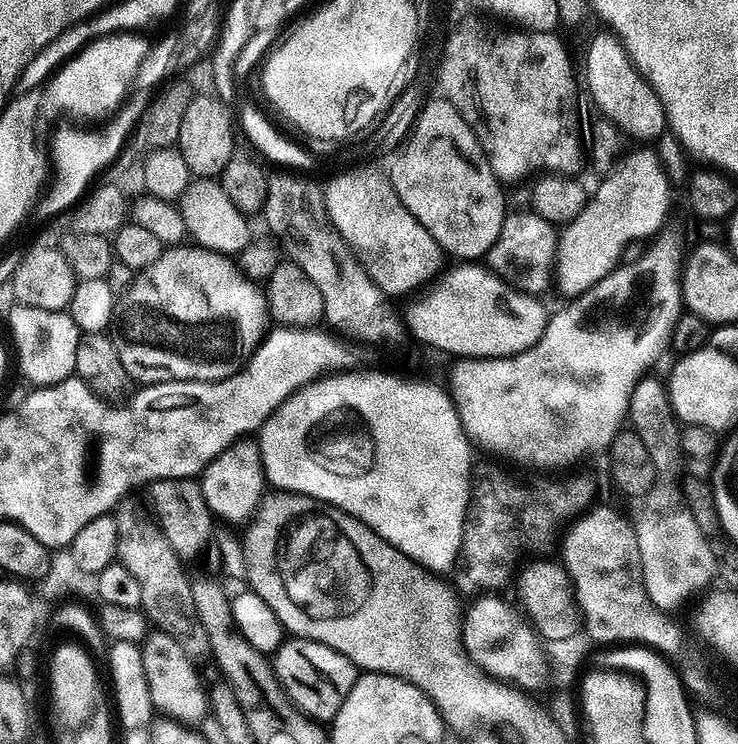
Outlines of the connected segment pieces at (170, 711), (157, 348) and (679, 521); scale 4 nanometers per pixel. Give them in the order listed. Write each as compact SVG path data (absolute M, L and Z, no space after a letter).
M156 630L149 635L148 639L143 641L140 649L142 654L142 664L146 670L146 682L150 686L150 698L152 707L161 717L175 721L185 726L196 726L200 719L209 715L209 693L205 685L200 685L200 676L196 673L196 668L192 665L189 649L182 647L172 636Z
M168 246L158 262L151 266L146 266L141 272L135 273L132 283L123 291L123 294L117 299L116 309L112 315L110 325L110 335L114 346L118 350L118 358L122 358L122 366L126 370L129 381L135 382L140 386L149 384L165 384L171 380L221 380L231 375L241 364L241 362L251 355L253 349L260 343L269 323L268 302L263 291L260 292L253 281L243 276L237 265L225 253L212 252L208 248L199 246Z
M655 484L647 495L642 498L642 508L637 520L634 520L636 537L638 538L639 556L643 566L643 582L646 586L647 596L661 611L674 612L688 598L692 597L702 588L707 589L710 580L716 576L716 563L713 550L707 535L694 522L685 499L670 486Z

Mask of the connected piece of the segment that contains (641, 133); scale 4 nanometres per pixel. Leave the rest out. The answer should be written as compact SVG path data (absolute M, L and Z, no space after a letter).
M600 32L589 42L588 53L584 56L584 80L596 103L595 111L614 121L625 137L632 139L633 136L636 142L652 142L666 131L664 107L658 94L616 32Z

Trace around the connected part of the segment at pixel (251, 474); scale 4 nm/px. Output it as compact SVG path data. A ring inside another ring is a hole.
M252 438L236 440L206 465L198 477L198 483L202 498L206 498L206 506L217 521L228 526L247 525L266 496L266 477L259 443Z

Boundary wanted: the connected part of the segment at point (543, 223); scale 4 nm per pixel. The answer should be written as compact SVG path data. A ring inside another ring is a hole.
M509 211L502 222L502 230L498 230L498 238L494 238L494 246L490 246L486 257L486 267L495 276L500 276L511 288L525 292L527 296L539 297L554 284L556 271L557 225L551 224L536 212Z

